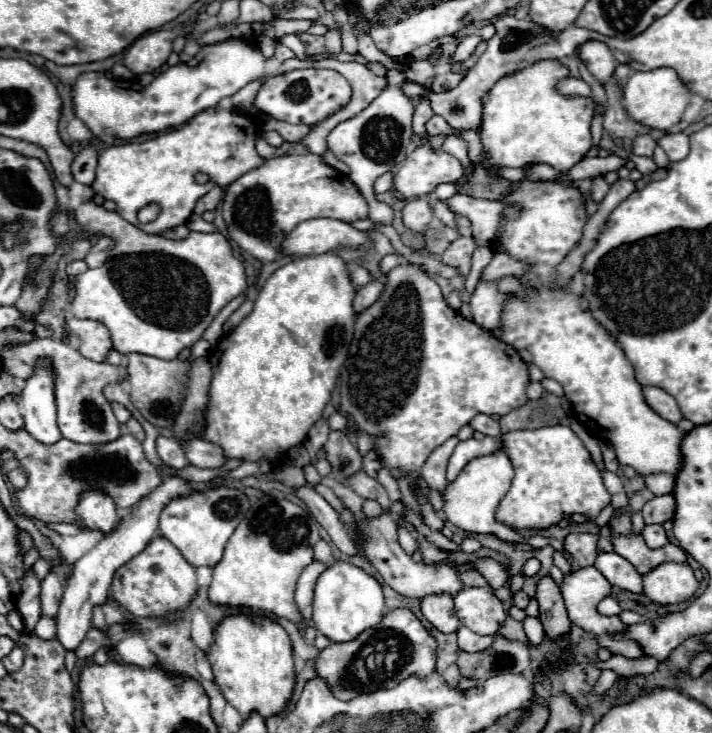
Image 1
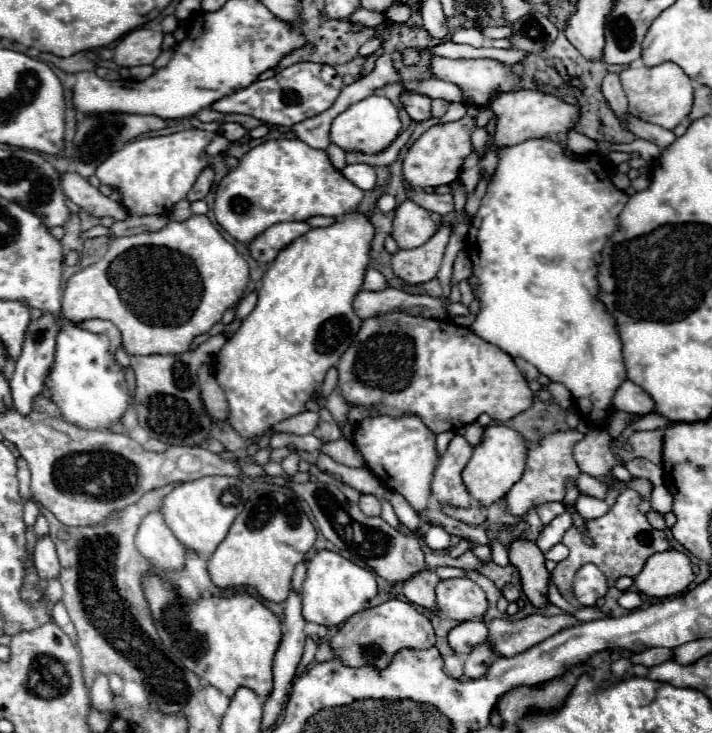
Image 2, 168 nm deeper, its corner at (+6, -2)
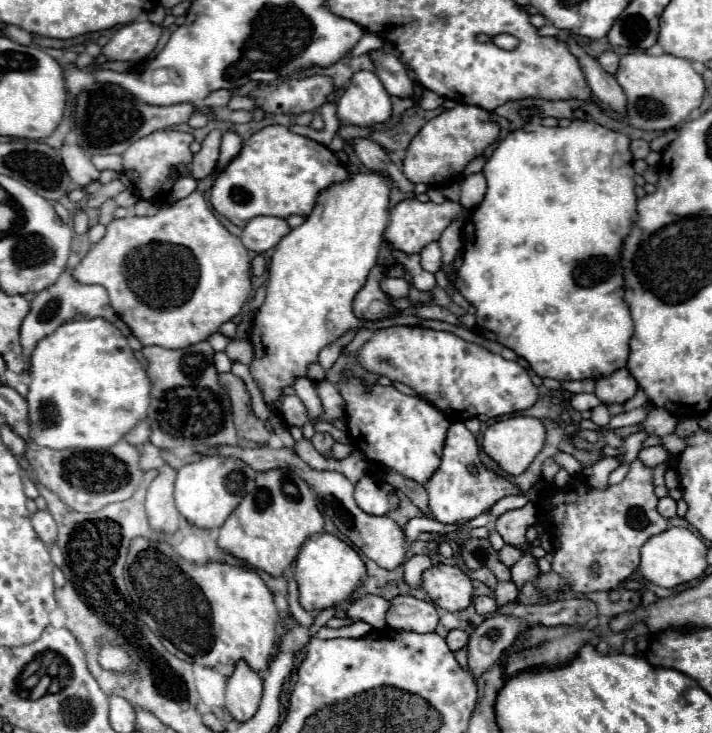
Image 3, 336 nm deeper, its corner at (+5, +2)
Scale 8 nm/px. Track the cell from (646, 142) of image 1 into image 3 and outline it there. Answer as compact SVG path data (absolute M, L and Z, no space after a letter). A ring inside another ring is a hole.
M605 50L597 56L599 64L609 72L609 74L615 74L617 72L617 66L619 66L619 54L613 52L613 50Z

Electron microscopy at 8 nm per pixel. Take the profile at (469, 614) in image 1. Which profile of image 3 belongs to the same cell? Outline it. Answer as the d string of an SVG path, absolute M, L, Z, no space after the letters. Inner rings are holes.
M437 564L423 572L423 590L435 606L449 612L467 608L473 598L473 584L469 576L461 568L447 564Z

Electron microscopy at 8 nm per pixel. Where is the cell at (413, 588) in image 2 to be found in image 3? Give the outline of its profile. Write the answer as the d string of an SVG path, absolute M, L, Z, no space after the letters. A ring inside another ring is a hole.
M415 554L409 560L405 560L405 582L409 586L421 586L421 574L431 568L431 558L427 554Z

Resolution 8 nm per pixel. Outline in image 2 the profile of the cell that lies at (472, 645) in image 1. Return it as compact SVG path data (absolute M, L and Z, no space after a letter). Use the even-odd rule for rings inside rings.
M462 622L450 630L448 642L454 652L472 652L476 644L484 644L488 640L488 628L484 622Z

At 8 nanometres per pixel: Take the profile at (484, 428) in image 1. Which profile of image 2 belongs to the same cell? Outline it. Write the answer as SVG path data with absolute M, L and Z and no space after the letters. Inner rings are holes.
M502 424L486 426L484 434L482 434L482 442L474 448L470 462L462 470L462 480L464 480L464 486L466 486L468 494L472 496L472 500L478 502L480 506L488 508L494 502L498 502L500 498L504 498L506 492L520 480L520 476L524 472L524 460L526 460L526 442L522 440L522 436L518 432L514 432Z

